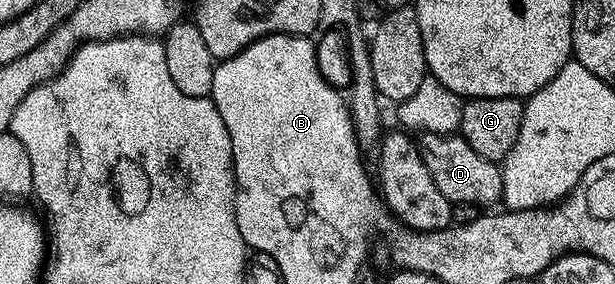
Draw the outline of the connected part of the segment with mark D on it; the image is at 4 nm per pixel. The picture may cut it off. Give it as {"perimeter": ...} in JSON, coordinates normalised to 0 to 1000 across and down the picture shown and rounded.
{"perimeter":[[[685,468],[678,482],[680,539],[689,556],[689,585],[696,585],[696,613],[702,613],[702,641],[709,641],[709,669],[728,697],[733,722],[772,718],[777,739],[790,739],[795,718],[816,704],[816,595],[805,567],[780,556],[767,514],[748,472],[712,475]]]}

